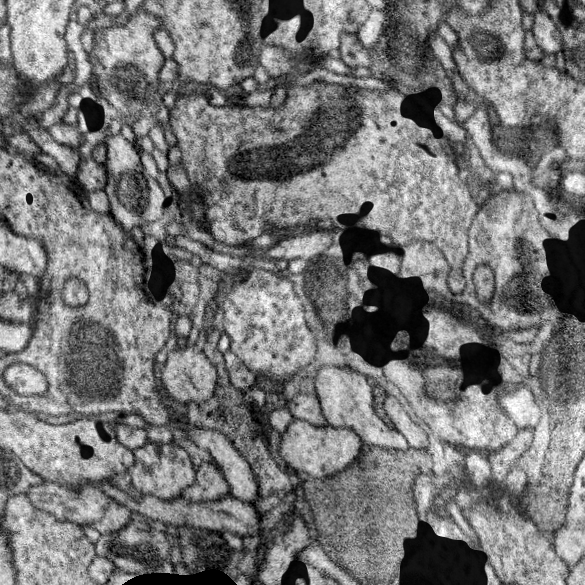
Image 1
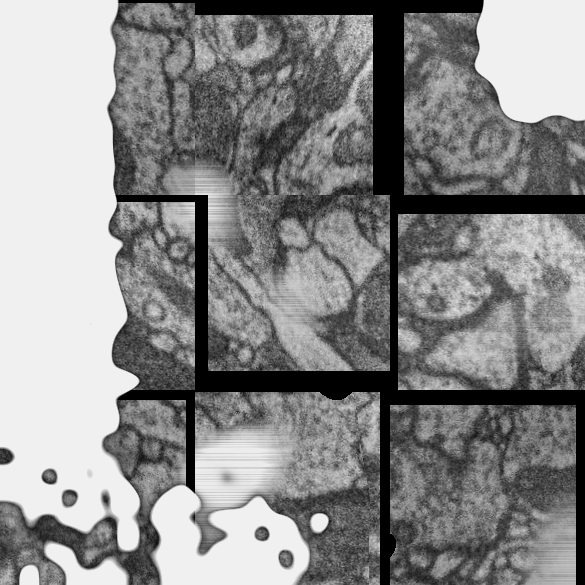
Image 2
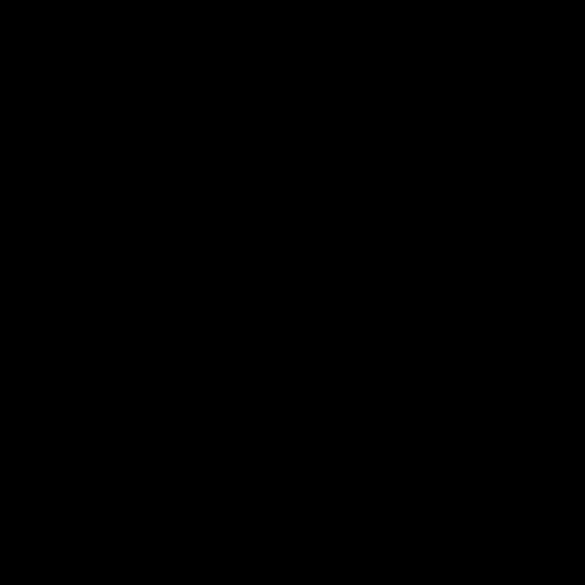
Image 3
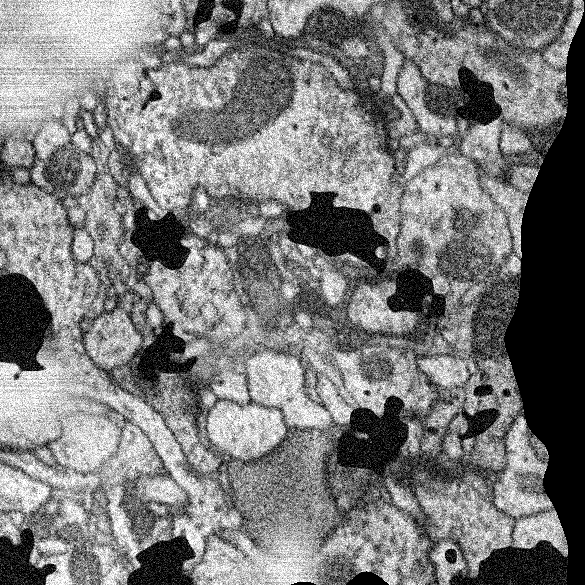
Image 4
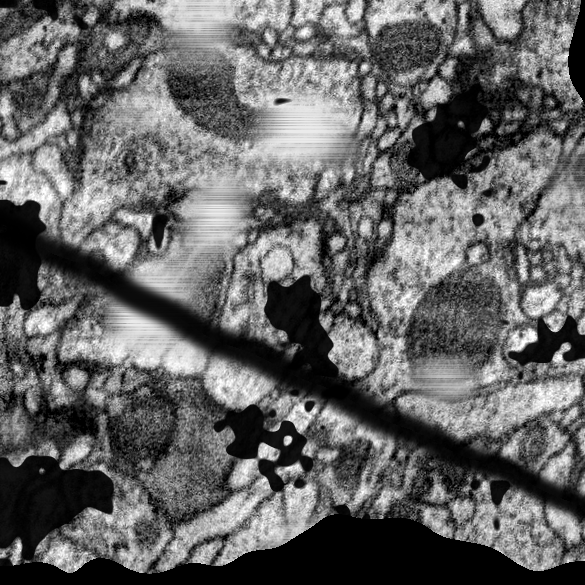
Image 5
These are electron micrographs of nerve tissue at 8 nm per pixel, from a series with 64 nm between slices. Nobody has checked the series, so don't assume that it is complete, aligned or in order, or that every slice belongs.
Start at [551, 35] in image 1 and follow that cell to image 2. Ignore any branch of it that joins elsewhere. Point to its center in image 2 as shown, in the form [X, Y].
[175, 223]

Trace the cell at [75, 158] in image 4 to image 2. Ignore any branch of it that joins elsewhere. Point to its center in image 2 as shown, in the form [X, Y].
[152, 12]

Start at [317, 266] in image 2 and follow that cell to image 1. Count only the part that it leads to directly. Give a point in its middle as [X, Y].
[320, 452]

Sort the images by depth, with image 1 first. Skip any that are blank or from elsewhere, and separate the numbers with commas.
1, 4, 5, 2

